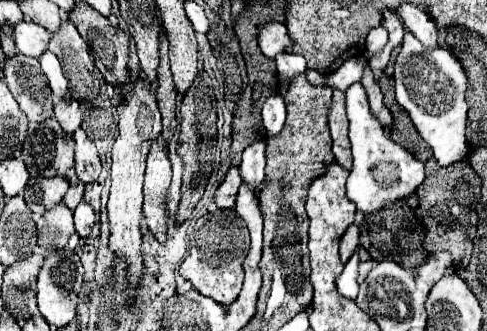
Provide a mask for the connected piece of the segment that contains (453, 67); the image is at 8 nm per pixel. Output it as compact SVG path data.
M406 32L394 66L394 82L398 104L408 112L420 136L430 144L436 162L440 166L450 166L464 160L468 154L468 142L464 136L468 112L464 94L468 88L468 76L454 52L448 46L424 48L412 32Z

